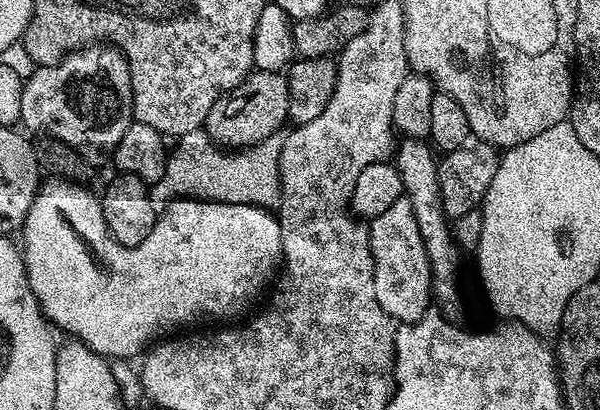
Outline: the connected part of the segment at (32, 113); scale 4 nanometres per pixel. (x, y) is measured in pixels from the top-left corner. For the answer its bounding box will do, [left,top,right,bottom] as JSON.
[21,46,132,166]

